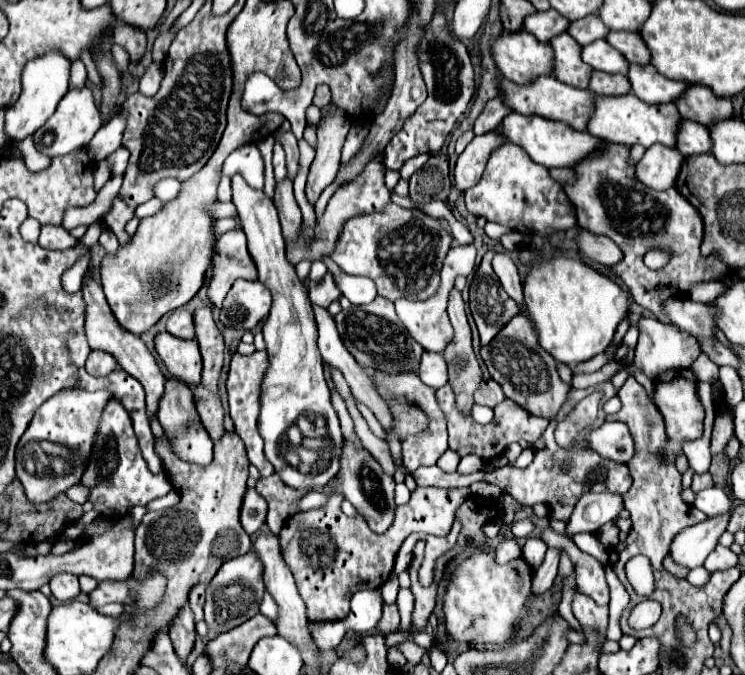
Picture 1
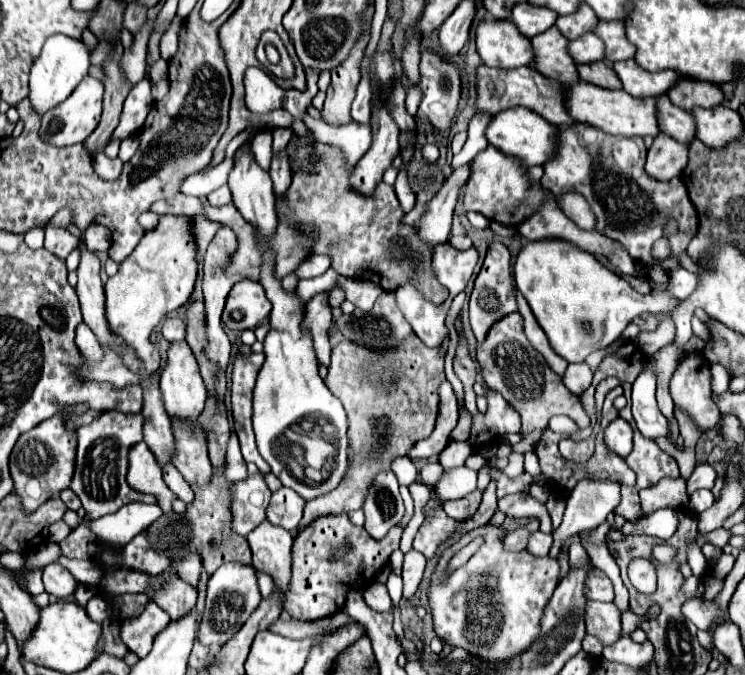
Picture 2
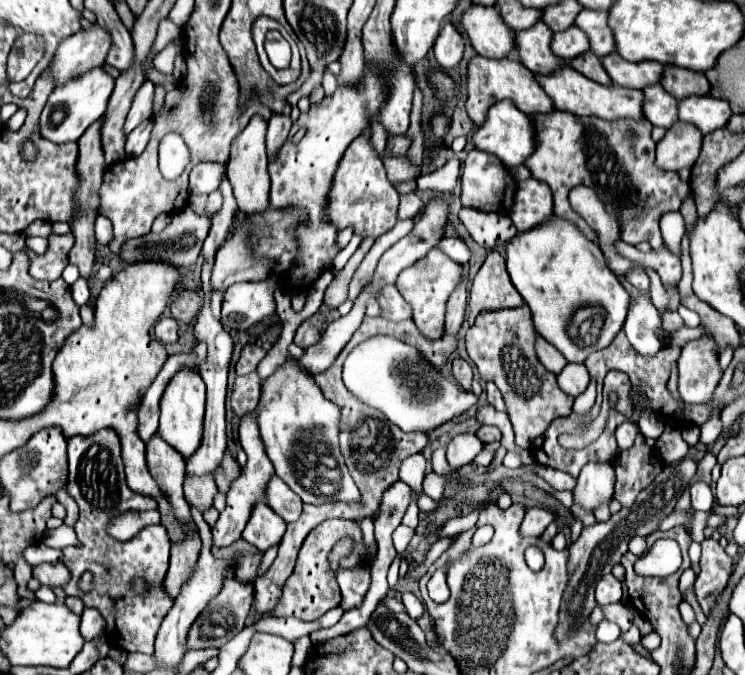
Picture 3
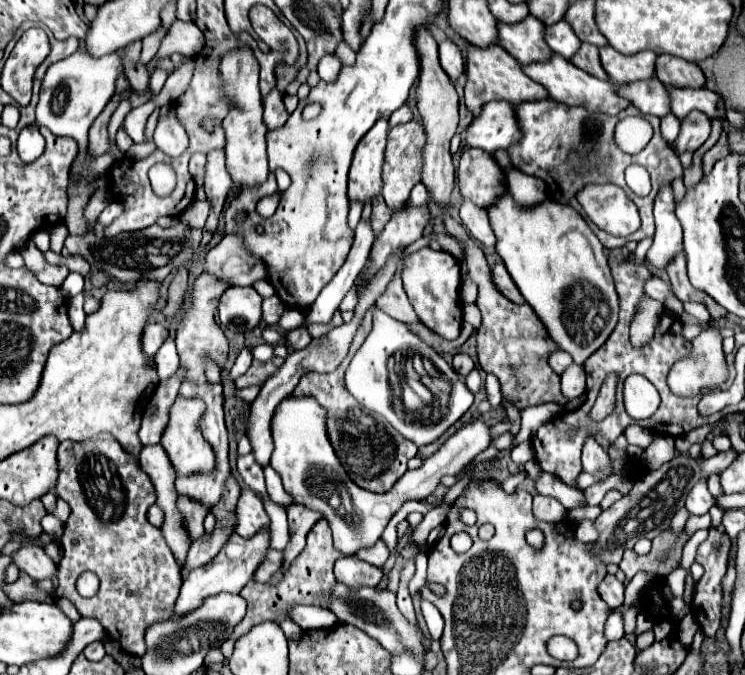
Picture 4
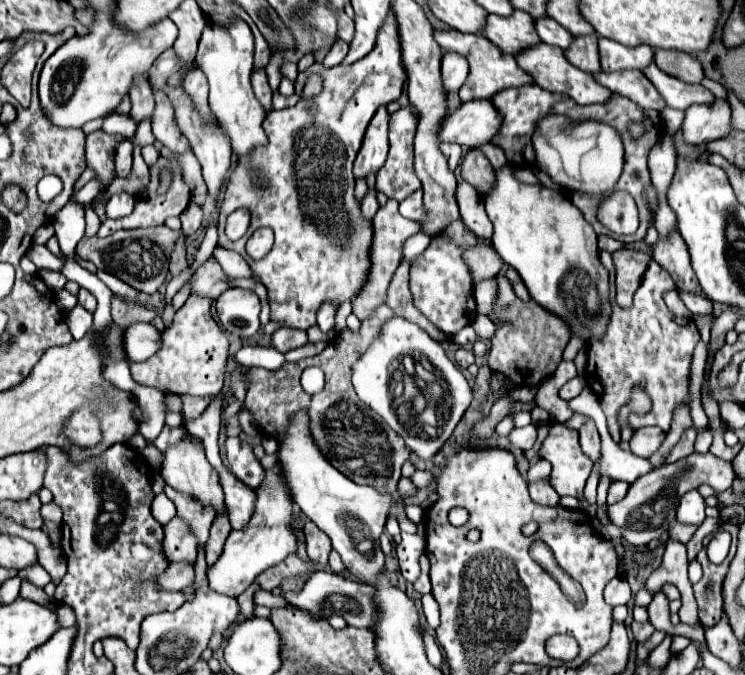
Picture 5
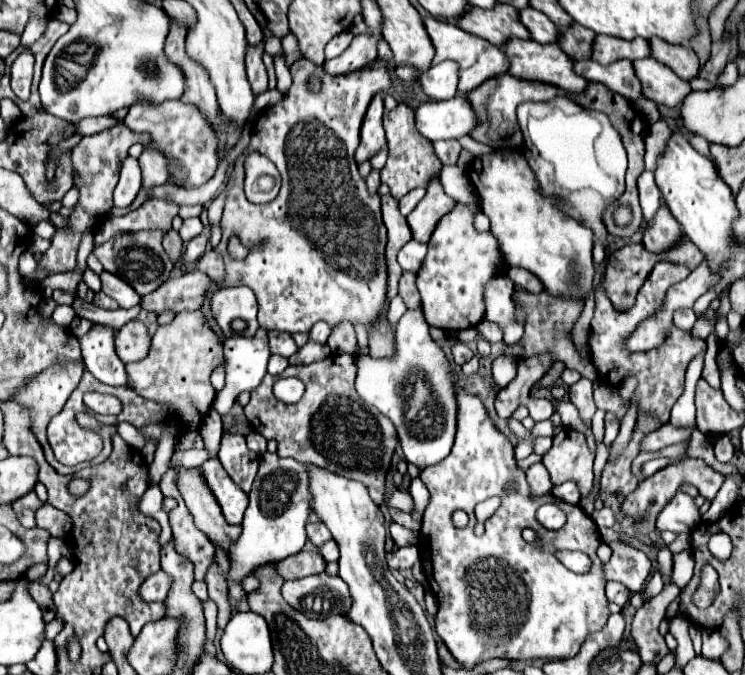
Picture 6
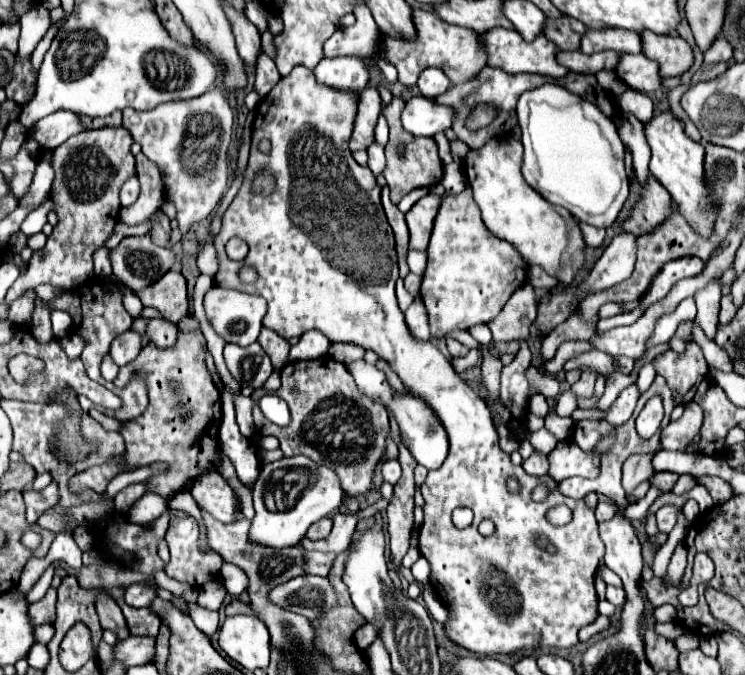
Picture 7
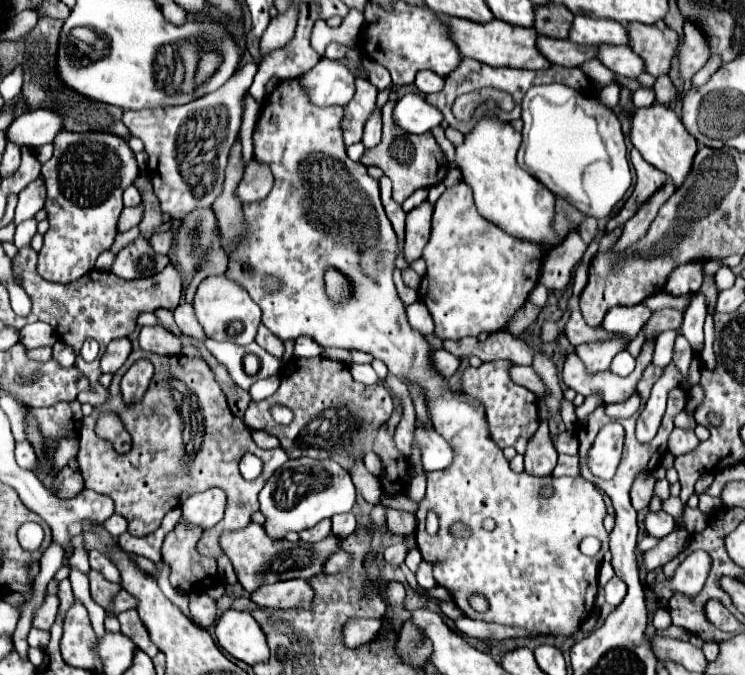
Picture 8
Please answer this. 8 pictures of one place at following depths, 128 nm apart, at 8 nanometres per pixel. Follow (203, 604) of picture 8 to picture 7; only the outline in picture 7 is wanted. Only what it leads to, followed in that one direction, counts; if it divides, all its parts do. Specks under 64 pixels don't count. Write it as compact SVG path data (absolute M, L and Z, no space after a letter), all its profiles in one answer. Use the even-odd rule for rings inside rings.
M192 602L192 604L188 604L188 614L194 620L196 628L202 630L206 636L212 636L216 632L216 628L218 628L218 612L206 610L200 604Z

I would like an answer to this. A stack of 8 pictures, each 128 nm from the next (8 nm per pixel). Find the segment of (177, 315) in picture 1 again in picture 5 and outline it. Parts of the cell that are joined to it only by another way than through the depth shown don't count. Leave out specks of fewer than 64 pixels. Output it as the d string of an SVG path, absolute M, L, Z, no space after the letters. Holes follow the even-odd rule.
M148 322L130 324L124 334L124 354L130 362L148 360L160 348L160 332Z

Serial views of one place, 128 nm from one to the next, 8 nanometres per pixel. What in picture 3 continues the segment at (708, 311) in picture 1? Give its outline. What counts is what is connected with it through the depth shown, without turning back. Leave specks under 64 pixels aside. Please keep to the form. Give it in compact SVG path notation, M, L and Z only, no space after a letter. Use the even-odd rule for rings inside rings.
M552 214L546 222L534 226L532 230L518 232L512 240L506 242L506 266L512 284L532 310L536 332L552 346L556 346L568 362L584 362L592 352L606 348L622 330L630 294L608 268L600 246L596 242L590 242L574 222Z

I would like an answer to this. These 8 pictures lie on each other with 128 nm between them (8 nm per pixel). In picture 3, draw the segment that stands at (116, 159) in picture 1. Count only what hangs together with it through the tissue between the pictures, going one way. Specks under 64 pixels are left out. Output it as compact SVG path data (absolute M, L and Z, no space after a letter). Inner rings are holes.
M144 120L128 134L128 138L126 138L126 154L128 156L140 156L140 152L146 148L146 144L150 140L150 130L152 130L152 122Z

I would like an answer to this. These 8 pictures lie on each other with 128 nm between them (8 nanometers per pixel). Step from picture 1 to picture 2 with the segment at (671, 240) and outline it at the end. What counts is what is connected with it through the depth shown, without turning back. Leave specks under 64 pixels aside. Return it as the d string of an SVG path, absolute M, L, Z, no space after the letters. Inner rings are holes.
M574 122L568 128L558 130L558 148L554 158L544 164L544 176L540 184L552 194L580 192L592 204L596 212L598 224L596 230L612 240L622 242L630 256L636 260L636 268L640 268L642 280L646 280L651 262L651 248L656 240L664 235L664 224L672 216L680 224L680 234L668 238L670 256L661 261L664 270L678 268L676 254L686 250L690 238L696 234L696 208L688 200L688 190L680 178L672 178L668 182L656 180L644 172L646 162L646 146L640 136L620 138L602 132L600 128Z

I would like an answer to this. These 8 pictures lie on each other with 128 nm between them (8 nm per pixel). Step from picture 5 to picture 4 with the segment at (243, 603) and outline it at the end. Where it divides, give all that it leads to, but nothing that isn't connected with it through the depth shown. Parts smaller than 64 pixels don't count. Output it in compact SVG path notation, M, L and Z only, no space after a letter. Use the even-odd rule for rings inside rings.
M320 520L314 524L314 528L308 532L308 542L306 542L306 548L304 552L290 564L290 568L284 572L284 576L280 578L278 584L274 586L264 586L264 584L258 584L254 580L250 580L240 596L248 602L248 612L244 616L244 620L234 628L232 636L222 644L222 654L228 658L232 654L232 648L234 648L234 642L246 634L252 626L264 622L264 620L272 620L272 622L278 622L280 618L286 616L286 610L294 604L314 604L314 606L326 606L324 604L324 596L332 590L332 584L336 584L336 578L332 574L332 566L334 562L340 558L340 554L334 550L332 546L332 534L330 534L330 528L328 528L328 522Z

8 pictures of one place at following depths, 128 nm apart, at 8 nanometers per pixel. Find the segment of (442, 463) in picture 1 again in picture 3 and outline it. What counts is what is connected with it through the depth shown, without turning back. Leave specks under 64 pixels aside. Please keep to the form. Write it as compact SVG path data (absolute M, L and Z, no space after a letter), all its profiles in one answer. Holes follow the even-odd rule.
M470 432L456 434L446 446L446 458L450 468L456 470L470 464L482 448L484 448L484 442L476 434L470 434Z

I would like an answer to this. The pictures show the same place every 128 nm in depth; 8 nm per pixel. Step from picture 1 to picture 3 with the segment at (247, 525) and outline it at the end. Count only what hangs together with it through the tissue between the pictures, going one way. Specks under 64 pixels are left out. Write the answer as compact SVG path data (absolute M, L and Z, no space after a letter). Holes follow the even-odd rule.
M252 410L240 418L240 444L242 444L242 450L248 454L248 462L242 468L240 478L236 478L232 482L228 498L226 498L226 508L220 512L218 522L212 526L212 538L214 538L216 548L226 548L226 546L234 544L236 540L240 540L244 524L248 522L248 512L252 512L252 504L256 504L256 500L262 500L262 492L266 488L266 482L274 474L272 462L268 460L268 456L264 452L260 430L256 426L256 410Z

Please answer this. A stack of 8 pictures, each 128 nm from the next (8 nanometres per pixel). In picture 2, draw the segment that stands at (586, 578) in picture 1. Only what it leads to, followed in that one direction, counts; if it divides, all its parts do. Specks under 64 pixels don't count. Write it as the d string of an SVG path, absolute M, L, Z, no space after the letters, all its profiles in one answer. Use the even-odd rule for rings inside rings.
M594 568L588 574L586 596L588 596L588 600L600 600L600 602L612 602L614 600L614 586L602 570Z

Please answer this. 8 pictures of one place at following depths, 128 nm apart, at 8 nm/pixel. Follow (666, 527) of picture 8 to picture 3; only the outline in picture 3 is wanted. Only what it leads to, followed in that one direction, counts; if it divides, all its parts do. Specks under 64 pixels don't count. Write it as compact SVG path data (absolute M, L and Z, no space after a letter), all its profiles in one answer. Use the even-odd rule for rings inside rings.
M714 410L714 412L712 412L712 418L710 418L700 430L702 430L700 442L706 444L706 446L714 444L714 440L720 436L720 430L722 430L722 426L720 426L720 412ZM698 480L690 486L690 494L692 494L692 508L698 512L710 512L714 506L714 494L710 490L710 484L706 484L704 480Z

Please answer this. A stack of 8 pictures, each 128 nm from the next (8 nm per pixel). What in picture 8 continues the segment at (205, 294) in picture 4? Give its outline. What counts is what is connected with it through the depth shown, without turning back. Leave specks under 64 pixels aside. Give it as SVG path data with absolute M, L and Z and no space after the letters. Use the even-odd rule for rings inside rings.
M142 350L132 352L112 378L110 398L96 406L80 426L78 464L86 488L106 494L114 500L116 514L128 520L128 532L132 536L146 536L154 532L166 512L180 506L192 494L204 492L208 488L220 488L226 492L228 504L224 518L214 528L210 528L210 532L204 532L196 546L198 552L208 558L224 556L218 540L226 530L242 530L252 522L252 514L260 510L258 492L264 488L268 476L284 466L284 462L288 462L288 456L282 448L260 450L254 444L248 426L230 412L228 398L216 382L210 366L202 358L188 358L182 354L158 356ZM140 358L146 358L154 364L154 376L144 398L136 404L126 404L122 400L120 380L130 364ZM102 410L112 410L122 418L126 430L132 436L132 450L128 454L116 454L108 442L94 434L94 422ZM246 452L264 460L264 472L260 480L248 482L240 476L238 462Z

